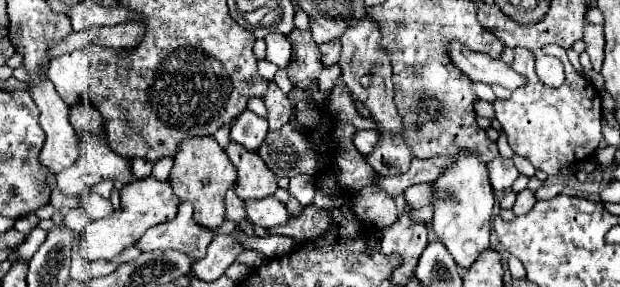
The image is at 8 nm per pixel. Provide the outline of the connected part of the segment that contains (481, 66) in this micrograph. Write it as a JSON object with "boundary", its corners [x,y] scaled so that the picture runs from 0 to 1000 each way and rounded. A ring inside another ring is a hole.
{"boundary":[[[742,150],[726,157],[726,192],[732,220],[761,275],[787,296],[810,296],[823,317],[845,303],[848,275],[835,261],[826,233],[819,233],[813,213],[800,213],[781,185],[765,185],[752,171]]]}

